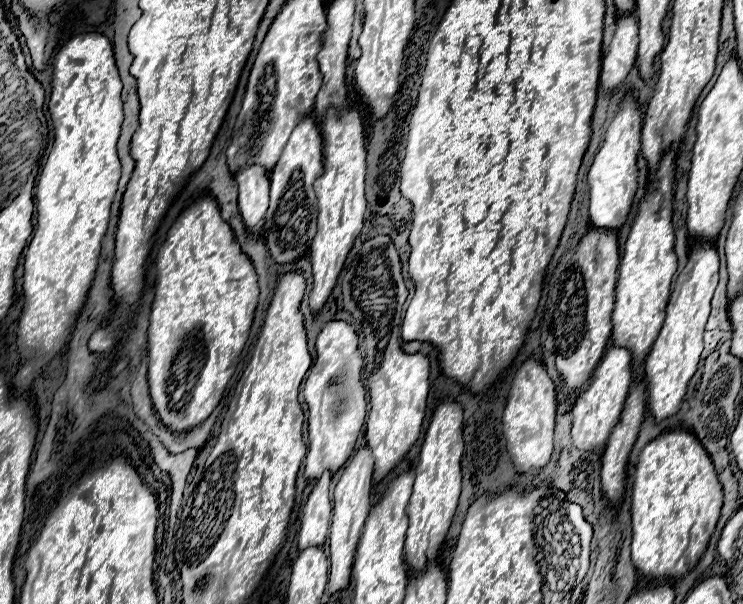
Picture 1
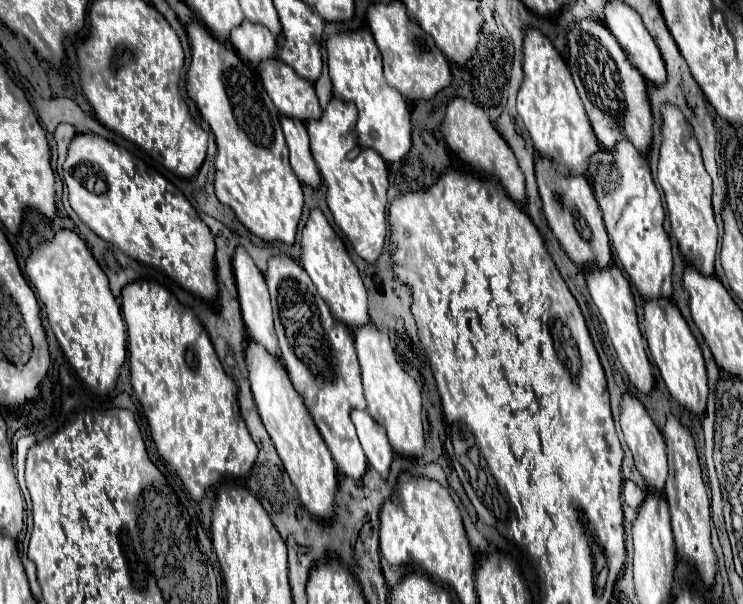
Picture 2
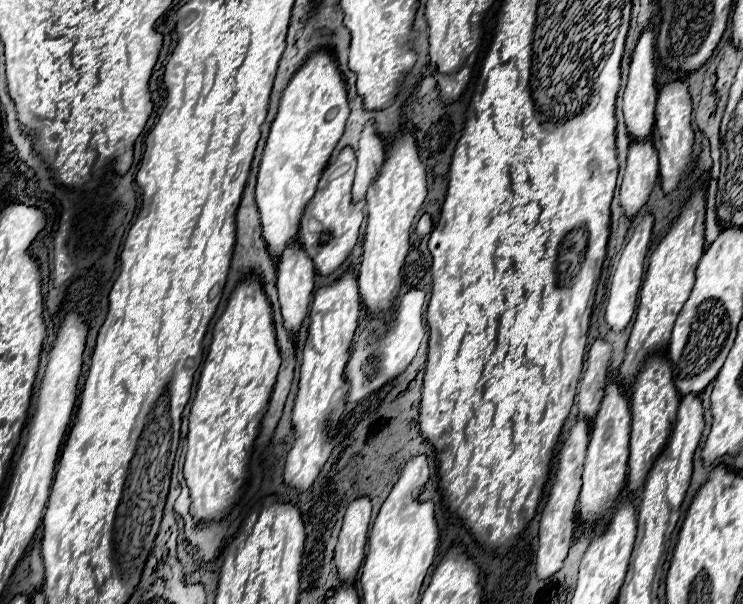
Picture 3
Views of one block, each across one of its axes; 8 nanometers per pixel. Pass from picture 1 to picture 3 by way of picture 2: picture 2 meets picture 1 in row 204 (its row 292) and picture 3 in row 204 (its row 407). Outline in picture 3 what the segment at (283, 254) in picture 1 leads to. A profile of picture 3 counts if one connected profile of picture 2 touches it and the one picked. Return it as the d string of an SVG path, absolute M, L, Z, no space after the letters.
M346 146L336 162L328 164L314 198L306 204L302 220L300 220L300 244L306 250L306 254L312 258L318 274L332 274L352 252L356 240L358 240L358 230L364 220L364 206L366 202L352 202L352 180L354 180L354 170L356 170L356 156L350 146Z

